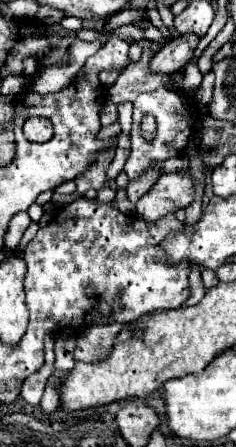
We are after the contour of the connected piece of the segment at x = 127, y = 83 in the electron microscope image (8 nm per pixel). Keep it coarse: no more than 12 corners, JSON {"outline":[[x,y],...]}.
{"outline":[[162,44],[144,48],[142,58],[108,88],[112,104],[166,86],[168,76],[148,74],[148,58]]}

